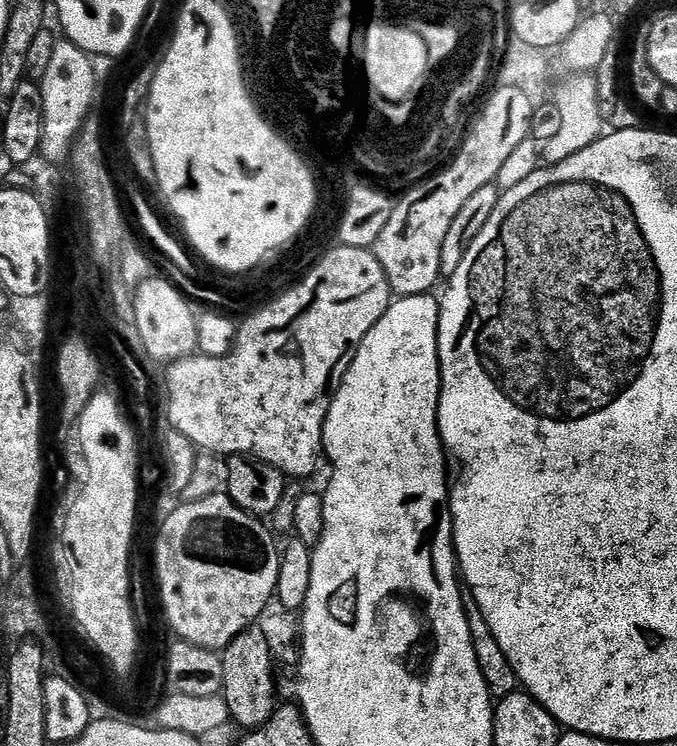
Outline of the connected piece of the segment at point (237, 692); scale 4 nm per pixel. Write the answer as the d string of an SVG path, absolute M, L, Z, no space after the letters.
M257 626L247 628L238 634L223 649L224 687L222 695L229 707L233 721L240 723L244 730L260 728L276 711L277 701L272 701L272 659L274 653L266 642L263 630Z

